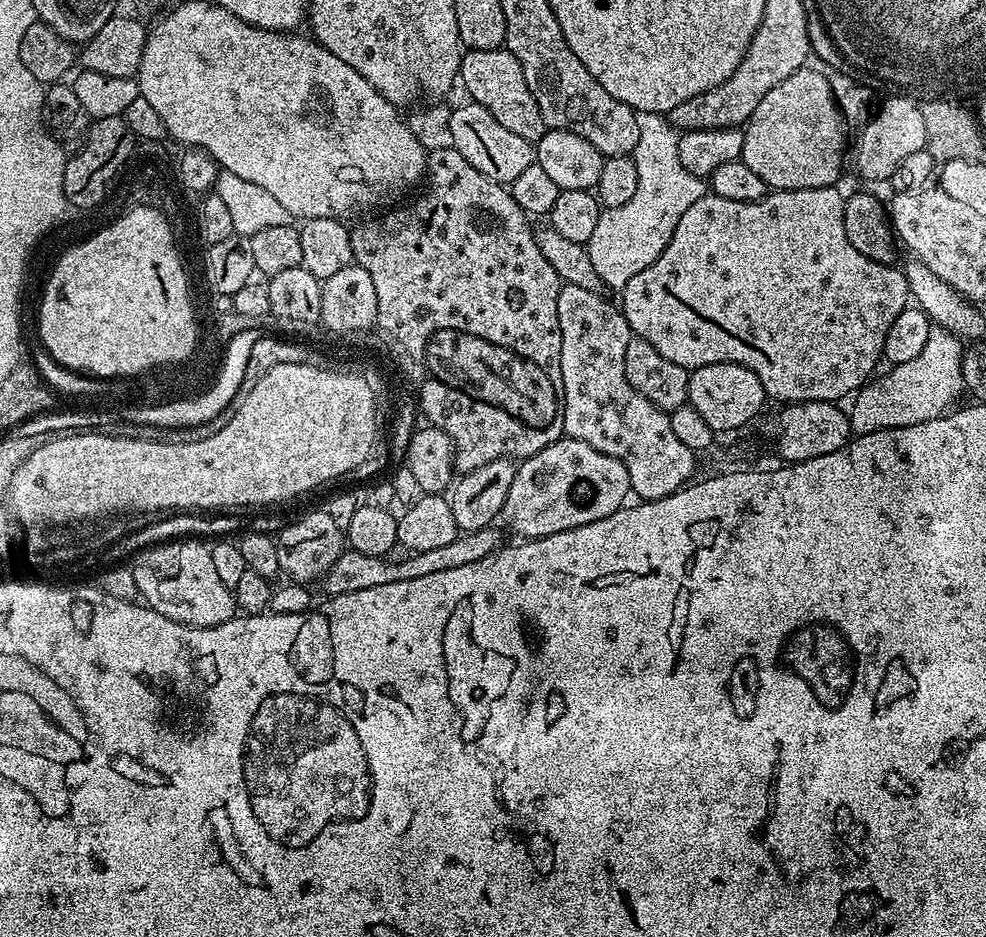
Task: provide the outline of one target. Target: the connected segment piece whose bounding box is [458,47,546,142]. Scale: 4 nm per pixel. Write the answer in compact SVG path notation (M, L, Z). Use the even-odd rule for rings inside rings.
M507 48L494 50L468 50L460 58L459 83L469 92L475 103L486 106L490 114L494 114L499 124L506 126L518 138L530 141L541 140L546 131L542 110L538 110L538 102L534 102L534 94L530 94L530 86L526 86L526 74Z

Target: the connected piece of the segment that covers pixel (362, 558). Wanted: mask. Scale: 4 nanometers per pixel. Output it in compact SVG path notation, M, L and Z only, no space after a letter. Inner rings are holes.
M491 527L483 528L477 532L465 532L457 536L454 542L449 542L447 546L413 552L406 562L401 563L390 562L386 556L345 550L324 572L322 577L323 595L330 597L354 594L354 590L370 590L370 586L390 586L390 582L410 582L410 578L422 578L426 574L439 574L441 570L458 570L458 566L467 566L469 562L478 562L482 558L492 555L501 547L502 541L496 531L495 527Z

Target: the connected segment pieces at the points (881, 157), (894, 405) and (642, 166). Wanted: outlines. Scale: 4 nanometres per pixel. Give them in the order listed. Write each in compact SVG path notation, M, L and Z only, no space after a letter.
M889 95L884 105L875 109L874 115L859 129L860 141L856 144L856 168L864 180L891 181L894 170L909 154L925 151L926 125L922 110L911 95Z
M932 327L926 347L913 360L891 365L881 380L873 378L855 393L848 412L853 433L865 436L883 428L914 426L945 415L957 403L955 400L966 392L962 378L965 351L965 345L957 336L944 328Z
M637 112L638 146L632 151L632 161L638 170L638 186L630 202L622 206L604 208L598 218L594 234L587 242L590 262L605 289L622 290L634 274L642 274L666 250L674 230L686 210L698 198L706 195L703 179L690 174L678 159L678 133L667 115L658 112Z

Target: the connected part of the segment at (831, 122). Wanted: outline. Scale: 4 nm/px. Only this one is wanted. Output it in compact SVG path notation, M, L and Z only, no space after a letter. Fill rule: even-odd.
M805 66L799 68L794 74L790 74L790 78L786 78L786 82L778 82L778 86L774 86L774 90L770 90L770 94L766 94L766 98L762 98L762 102L758 102L758 107L754 109L754 114L750 114L748 123L743 125L742 131L744 141L742 142L740 159L746 166L750 166L750 170L754 170L754 174L758 174L758 178L762 178L762 182L768 184L769 189L789 192L790 190L806 190L807 188L830 188L837 183L836 179L840 176L840 147L844 144L846 125L841 117L840 107L836 105L830 82L823 71L821 73L815 72L812 66Z

